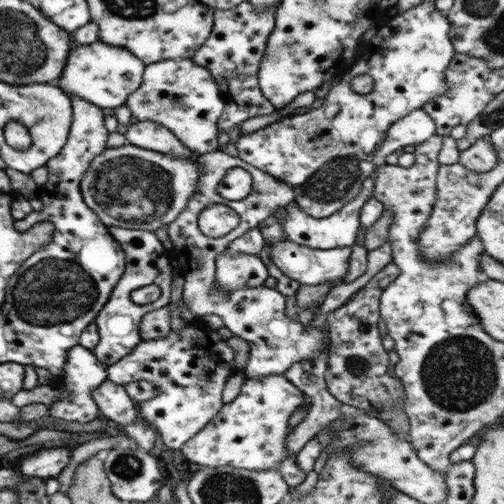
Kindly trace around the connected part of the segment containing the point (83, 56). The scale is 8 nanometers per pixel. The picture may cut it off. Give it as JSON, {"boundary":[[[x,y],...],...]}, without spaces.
{"boundary":[[[98,40],[92,44],[78,45],[74,52],[70,52],[62,78],[54,84],[68,96],[79,96],[107,111],[125,104],[128,95],[140,86],[144,71],[145,64],[129,50]]]}

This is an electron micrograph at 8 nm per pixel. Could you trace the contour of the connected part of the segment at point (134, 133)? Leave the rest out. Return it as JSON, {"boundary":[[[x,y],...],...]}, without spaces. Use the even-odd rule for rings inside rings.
{"boundary":[[[142,120],[135,124],[132,122],[124,136],[128,143],[138,145],[140,148],[172,153],[181,159],[196,157],[195,151],[184,146],[172,132],[153,120]]]}

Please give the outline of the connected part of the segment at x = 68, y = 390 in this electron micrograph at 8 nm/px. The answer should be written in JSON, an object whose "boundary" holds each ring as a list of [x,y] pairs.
{"boundary":[[[76,345],[74,349],[70,349],[66,365],[64,365],[64,375],[53,383],[53,385],[59,387],[60,398],[58,402],[48,406],[48,415],[80,423],[90,422],[95,418],[101,417],[100,410],[94,399],[92,399],[92,392],[107,380],[106,370],[107,367],[96,360],[93,351],[81,345]]]}

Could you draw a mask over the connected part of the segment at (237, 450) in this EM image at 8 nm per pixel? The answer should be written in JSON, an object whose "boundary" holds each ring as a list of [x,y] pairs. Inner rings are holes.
{"boundary":[[[264,376],[264,378],[246,379],[241,386],[238,397],[229,404],[223,404],[218,415],[204,427],[196,436],[193,436],[179,450],[180,460],[185,466],[190,467],[232,467],[246,471],[268,471],[276,469],[282,473],[284,481],[289,487],[298,486],[304,482],[305,474],[296,464],[296,454],[291,455],[287,449],[291,428],[288,425],[290,416],[302,405],[302,392],[284,376]]]}

